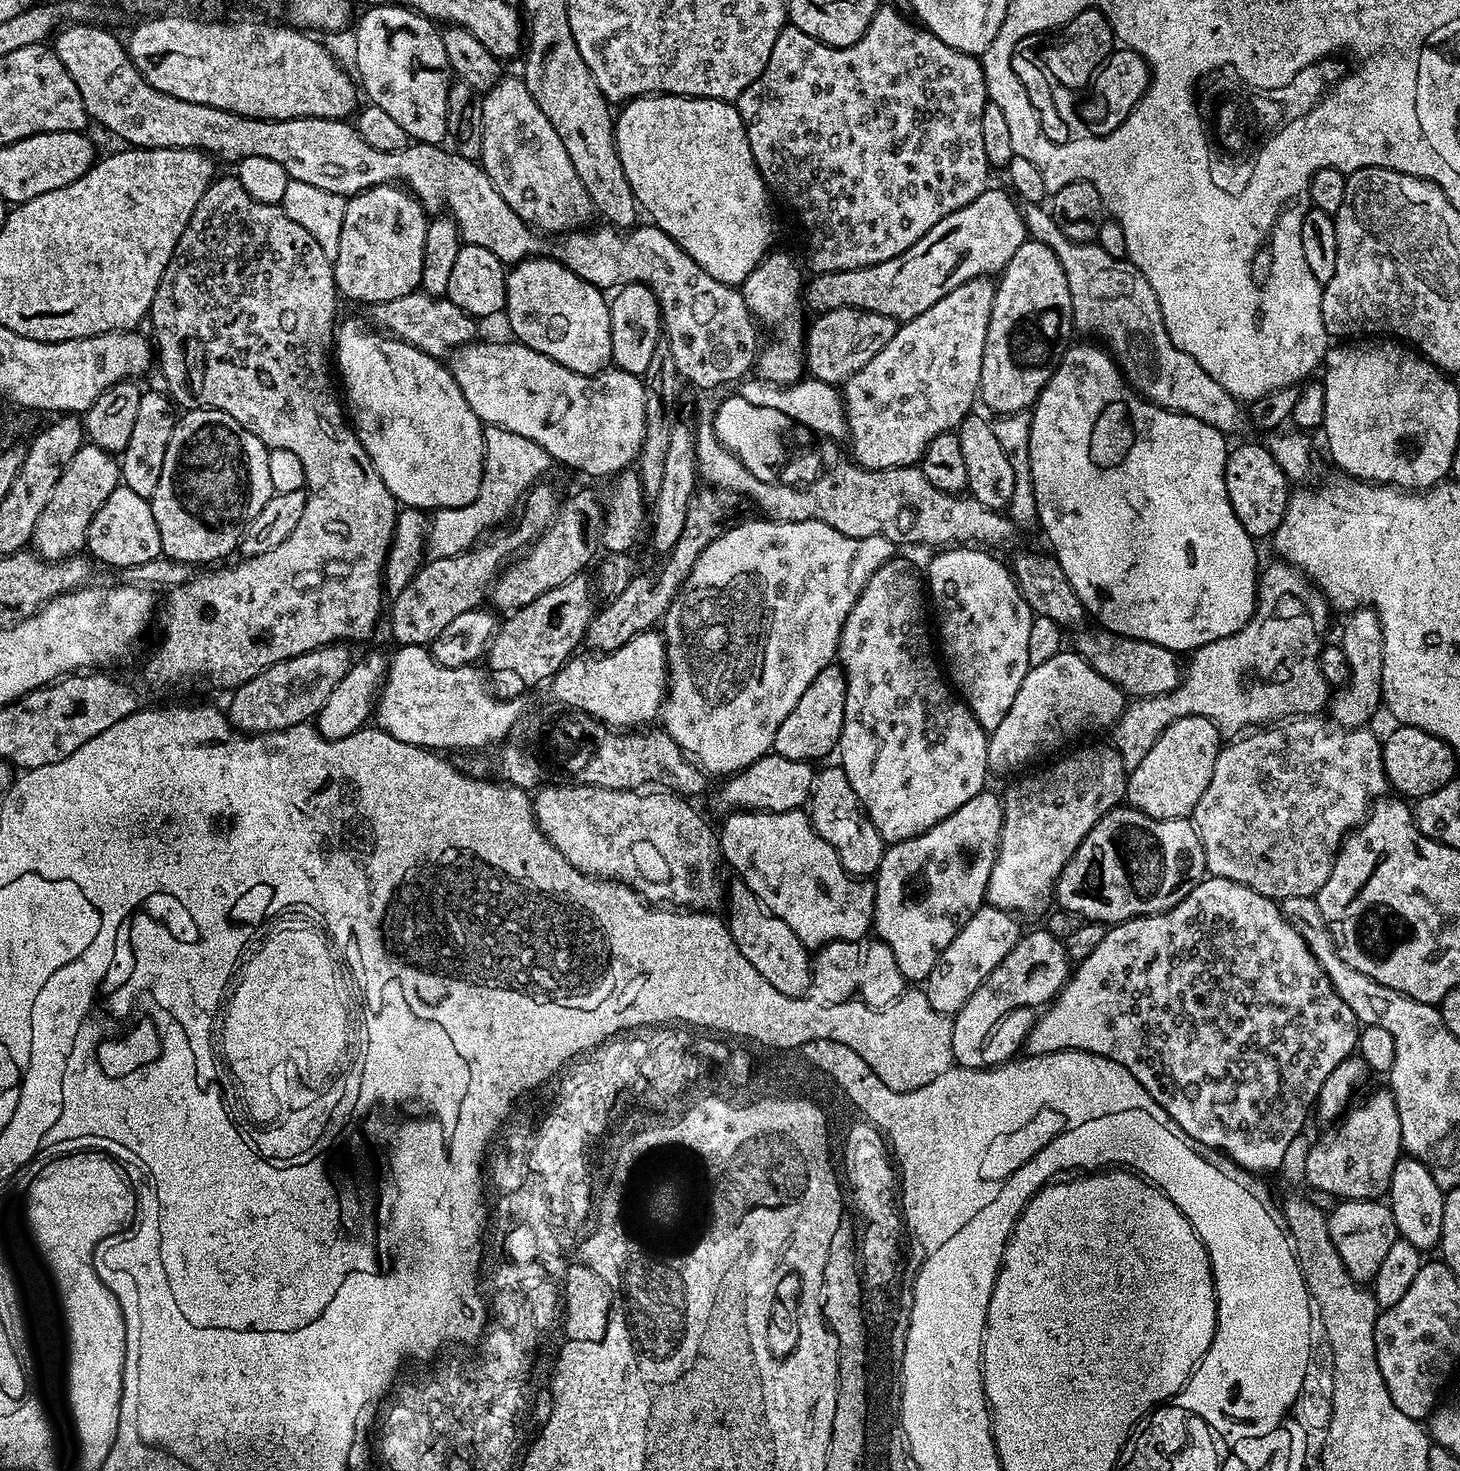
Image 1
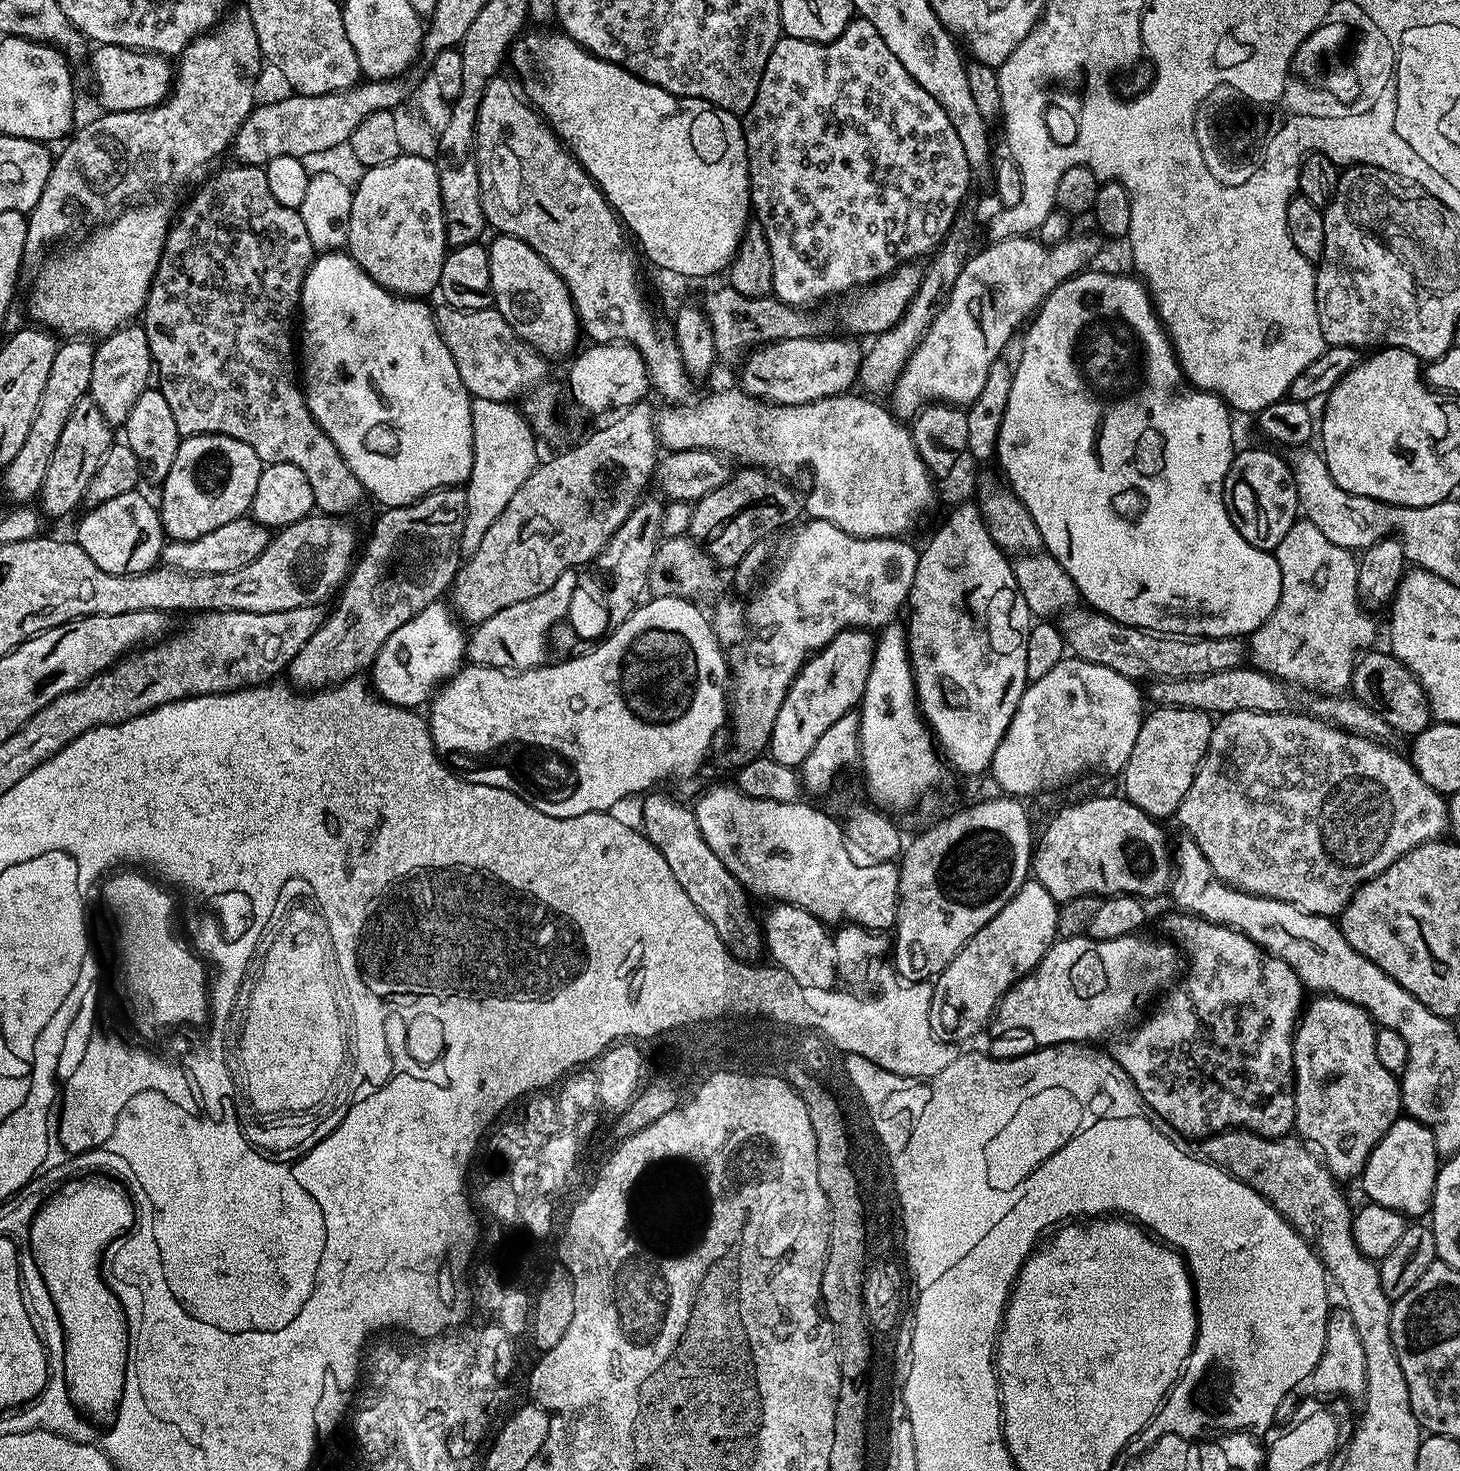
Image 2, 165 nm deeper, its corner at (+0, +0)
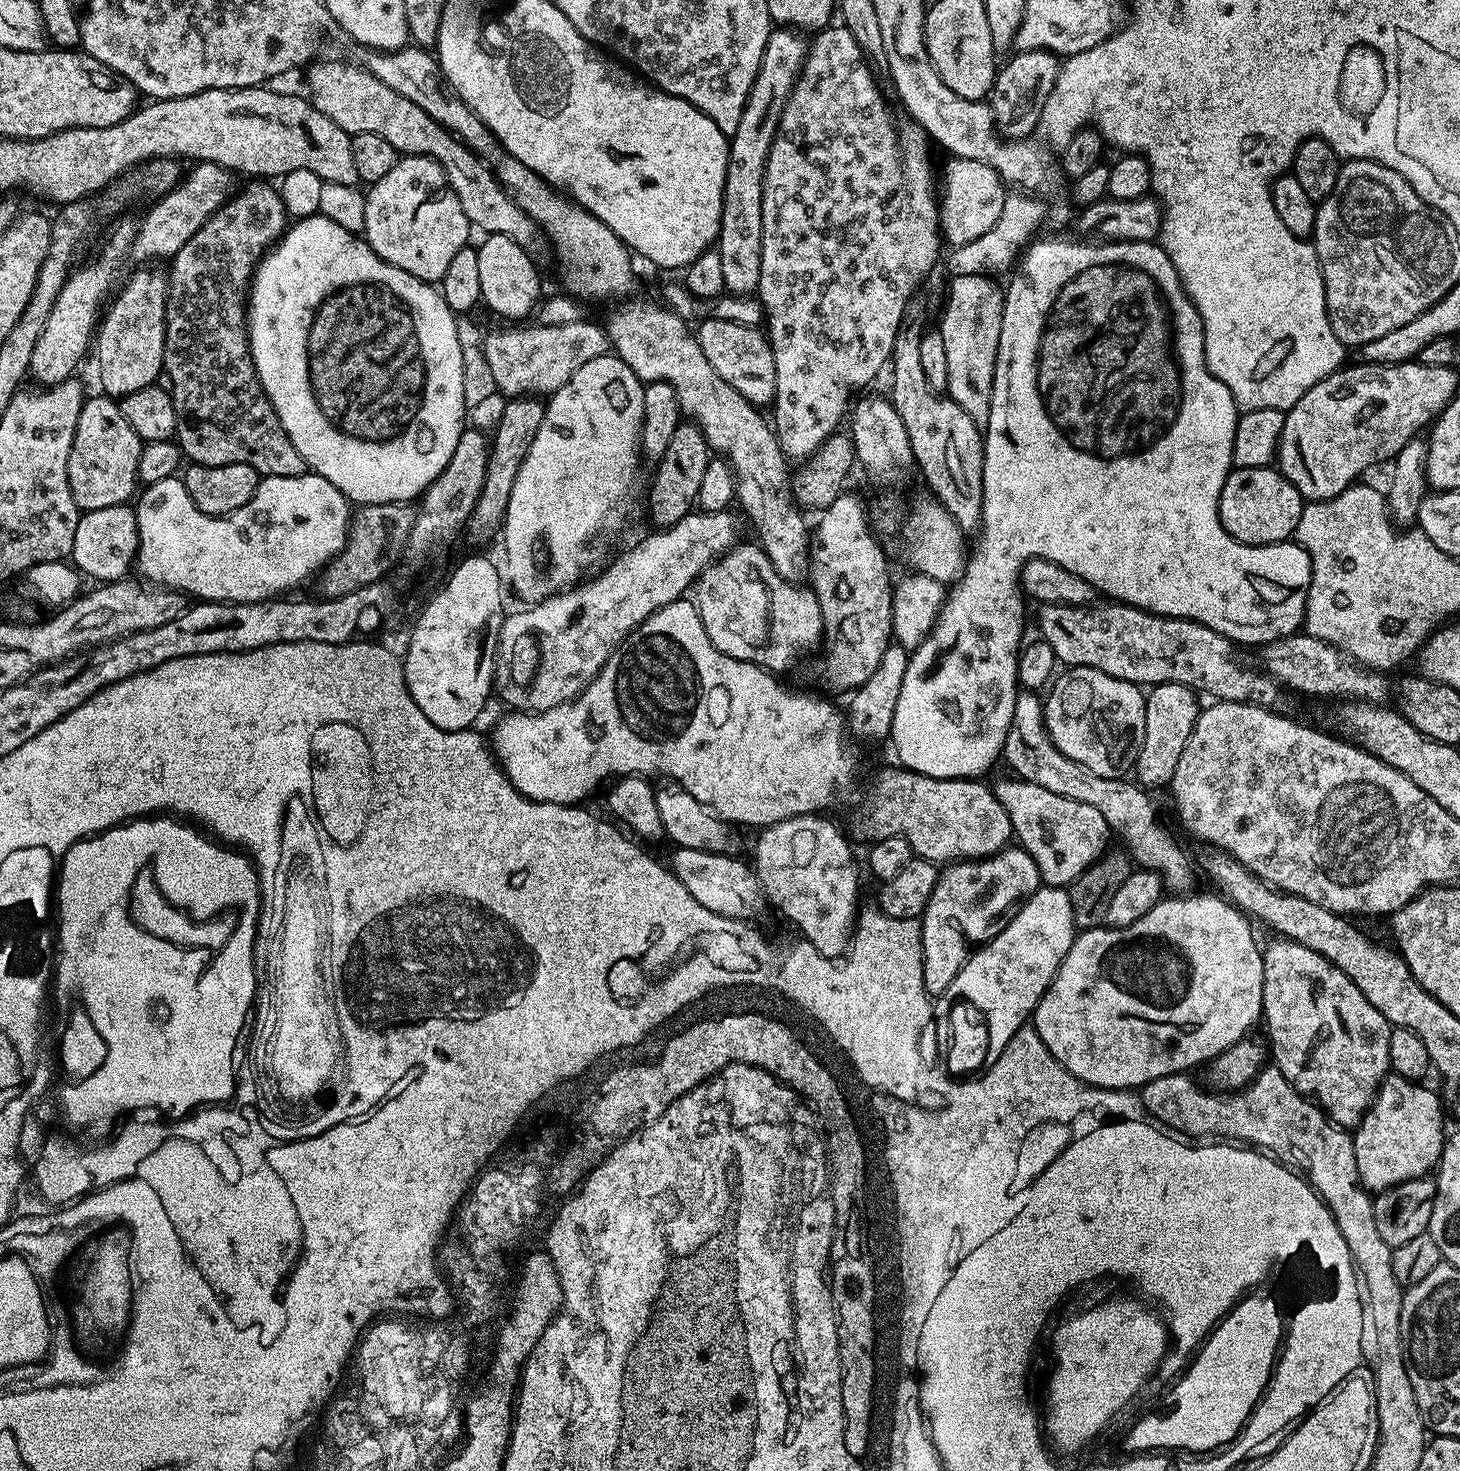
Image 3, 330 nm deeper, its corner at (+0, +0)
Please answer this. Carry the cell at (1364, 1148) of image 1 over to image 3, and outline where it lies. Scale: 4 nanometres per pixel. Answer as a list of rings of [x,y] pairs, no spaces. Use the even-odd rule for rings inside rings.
[[[1274,938],[1267,945],[1263,945],[1264,953],[1264,977],[1262,978],[1262,1013],[1263,1023],[1268,1023],[1268,1040],[1270,1045],[1271,1063],[1278,1069],[1282,1070],[1282,1074],[1286,1078],[1286,1082],[1290,1082],[1290,1086],[1294,1086],[1294,1090],[1298,1090],[1302,1095],[1308,1097],[1312,1103],[1316,1104],[1334,1124],[1339,1124],[1345,1130],[1355,1129],[1360,1123],[1360,1119],[1364,1117],[1364,1111],[1372,1105],[1372,1099],[1376,1097],[1376,1091],[1380,1088],[1380,1083],[1384,1081],[1384,1077],[1389,1075],[1388,1055],[1390,1054],[1390,1034],[1392,1033],[1392,1025],[1386,1022],[1386,1018],[1382,1018],[1382,1014],[1378,1014],[1378,1010],[1374,1010],[1374,1006],[1370,1006],[1370,1002],[1366,1002],[1366,998],[1362,998],[1362,990],[1358,990],[1358,986],[1354,986],[1354,982],[1350,982],[1350,978],[1346,978],[1346,974],[1342,974],[1342,970],[1338,970],[1338,966],[1334,966],[1326,958],[1322,958],[1322,954],[1314,954],[1314,950],[1310,950],[1306,946],[1302,946],[1293,940],[1283,938]]]

